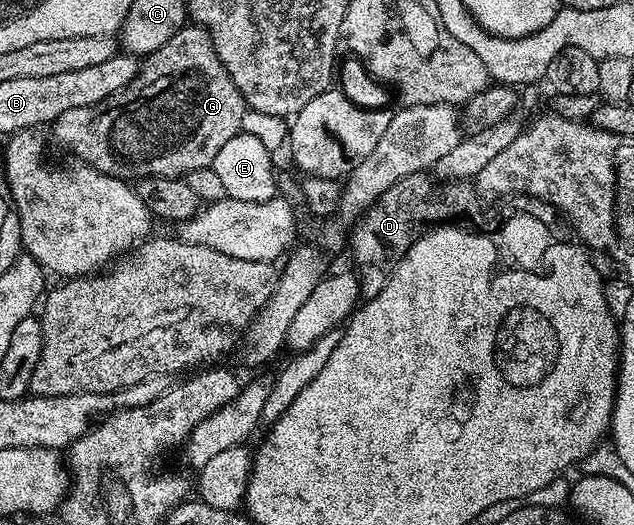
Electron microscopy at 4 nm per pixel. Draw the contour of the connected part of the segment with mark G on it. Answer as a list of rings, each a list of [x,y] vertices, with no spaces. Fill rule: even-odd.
[[[188,25],[169,37],[161,49],[146,56],[133,81],[129,81],[125,89],[113,93],[97,105],[85,105],[69,109],[69,113],[61,113],[61,117],[54,121],[53,130],[60,145],[72,151],[76,160],[106,175],[116,175],[128,181],[149,177],[177,179],[186,177],[194,170],[210,167],[229,137],[243,131],[243,118],[248,110],[243,94],[217,55],[213,37],[204,27]]]

